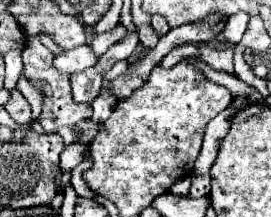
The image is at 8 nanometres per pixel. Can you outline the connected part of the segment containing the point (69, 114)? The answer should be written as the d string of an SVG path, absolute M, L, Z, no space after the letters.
M38 35L28 39L28 45L26 45L24 53L22 53L22 59L24 59L24 75L26 75L38 89L42 89L44 95L46 95L44 105L42 105L42 117L40 117L40 123L42 123L42 127L44 127L44 133L56 133L56 131L62 129L62 127L74 127L76 123L91 118L93 110L90 109L90 105L80 105L80 103L74 103L74 101L72 101L70 75L60 75L60 73L56 73L56 69L54 69L54 65L52 65L54 55L40 43Z

